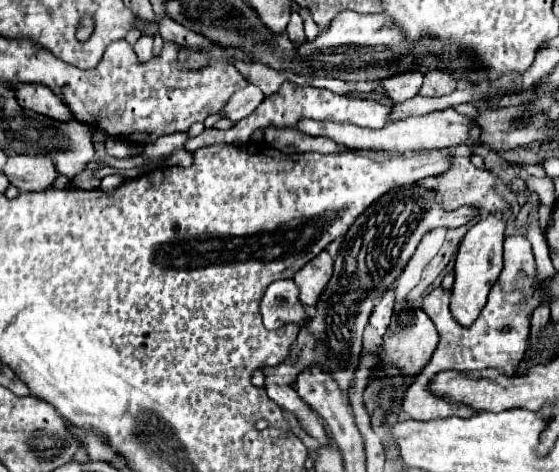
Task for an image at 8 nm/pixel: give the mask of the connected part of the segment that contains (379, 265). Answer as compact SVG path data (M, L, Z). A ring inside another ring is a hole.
M410 184L400 186L398 190L390 190L386 196L378 198L378 202L368 206L364 214L356 218L356 222L342 238L342 246L334 262L334 274L314 306L314 316L310 316L300 326L300 334L296 344L292 346L290 358L276 368L264 368L268 396L280 408L292 412L298 418L302 430L316 438L320 446L330 444L328 430L322 424L322 418L292 390L294 378L298 378L298 374L310 366L322 366L326 372L334 374L334 380L338 382L342 394L348 396L362 352L362 332L368 324L376 300L380 300L388 286L402 274L402 270L414 256L420 240L430 230L440 226L458 228L466 224L474 214L476 208L472 206L462 206L448 212L436 200L434 190L420 186L418 194L418 184Z

